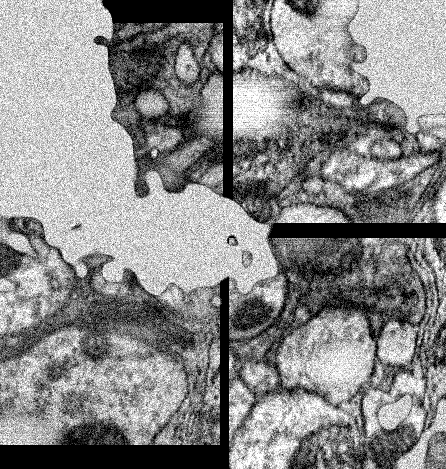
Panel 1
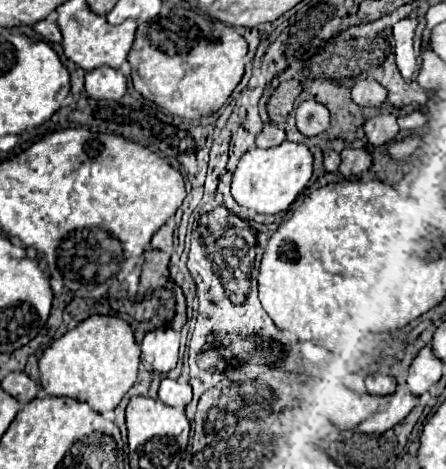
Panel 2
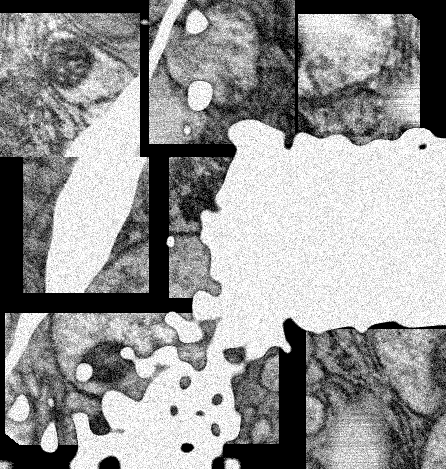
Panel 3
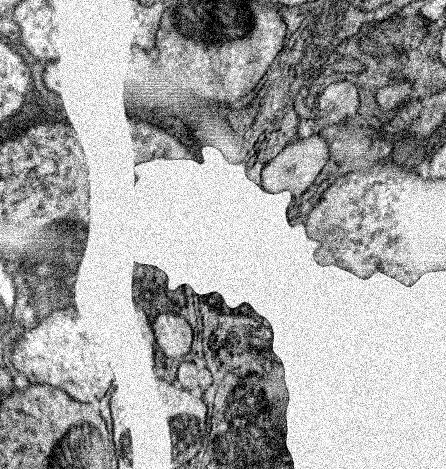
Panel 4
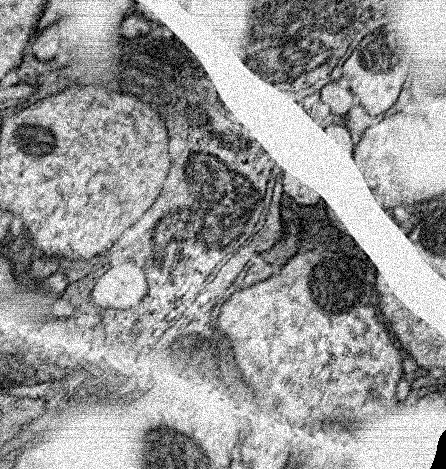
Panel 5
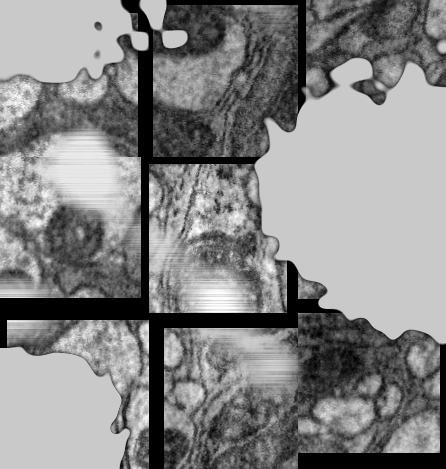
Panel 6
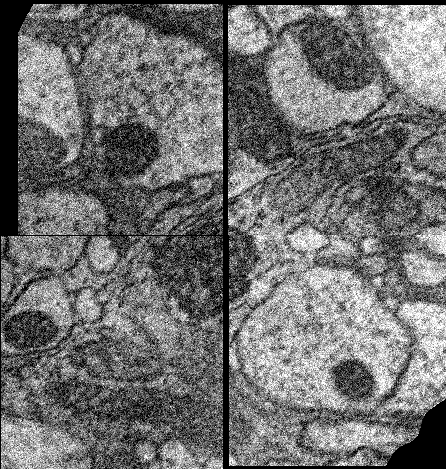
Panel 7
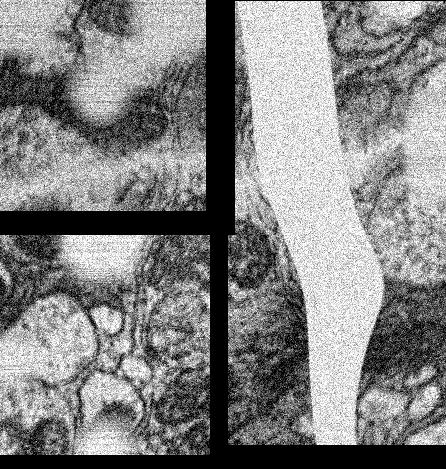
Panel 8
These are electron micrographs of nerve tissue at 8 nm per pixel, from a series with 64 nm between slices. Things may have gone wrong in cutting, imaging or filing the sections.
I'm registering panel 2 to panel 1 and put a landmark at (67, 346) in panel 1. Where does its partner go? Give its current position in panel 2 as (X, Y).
(66, 148)

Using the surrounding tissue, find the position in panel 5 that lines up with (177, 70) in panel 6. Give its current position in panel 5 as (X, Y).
(198, 422)

